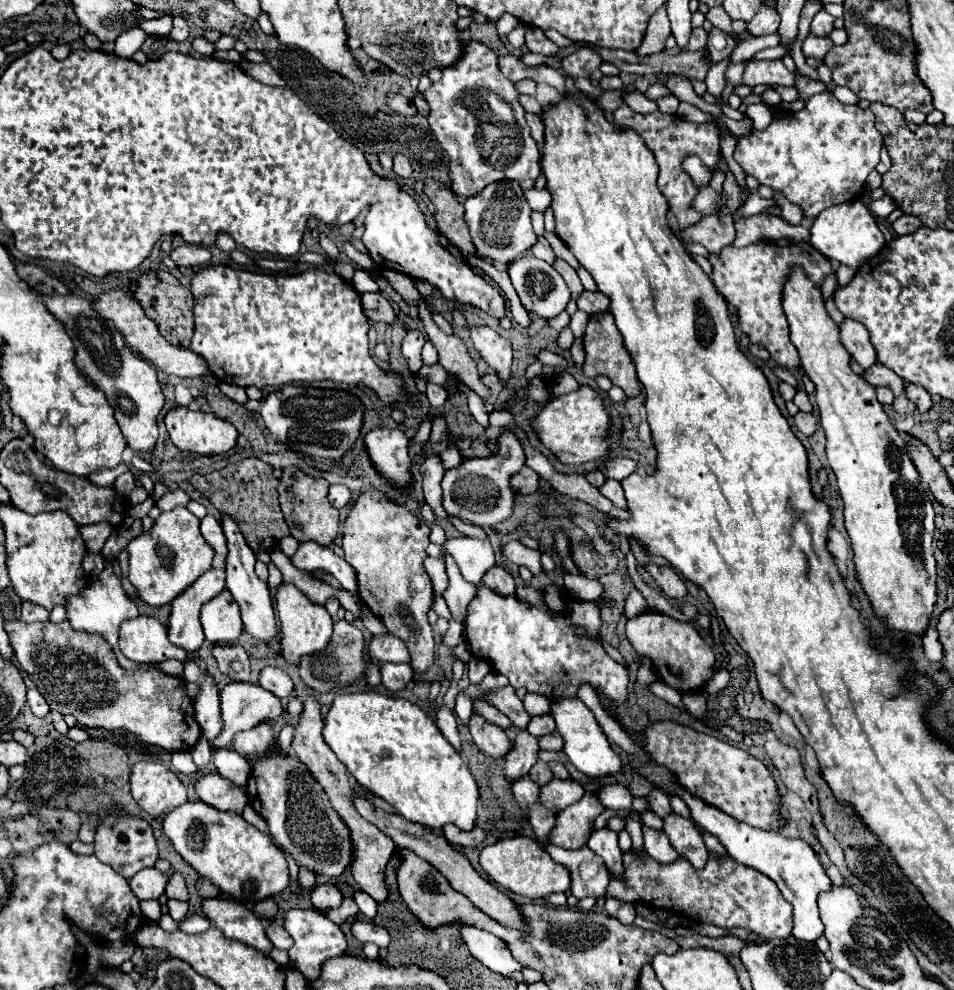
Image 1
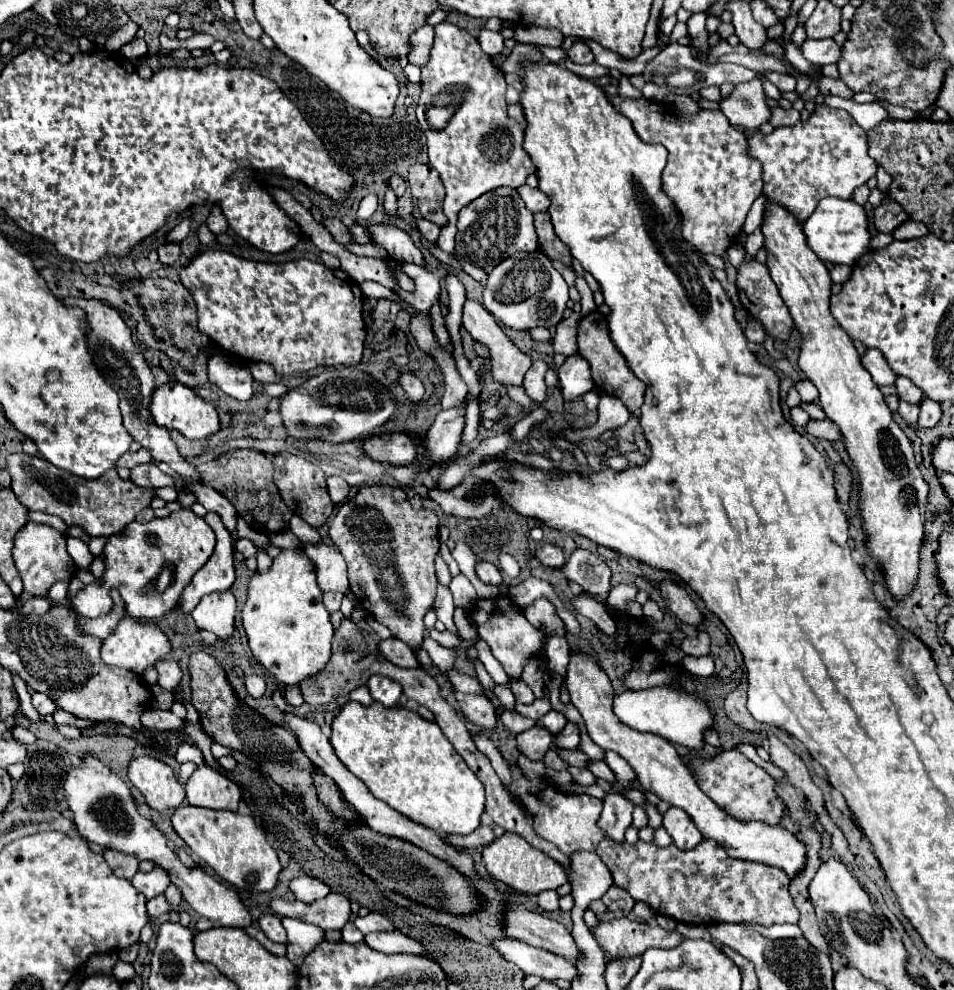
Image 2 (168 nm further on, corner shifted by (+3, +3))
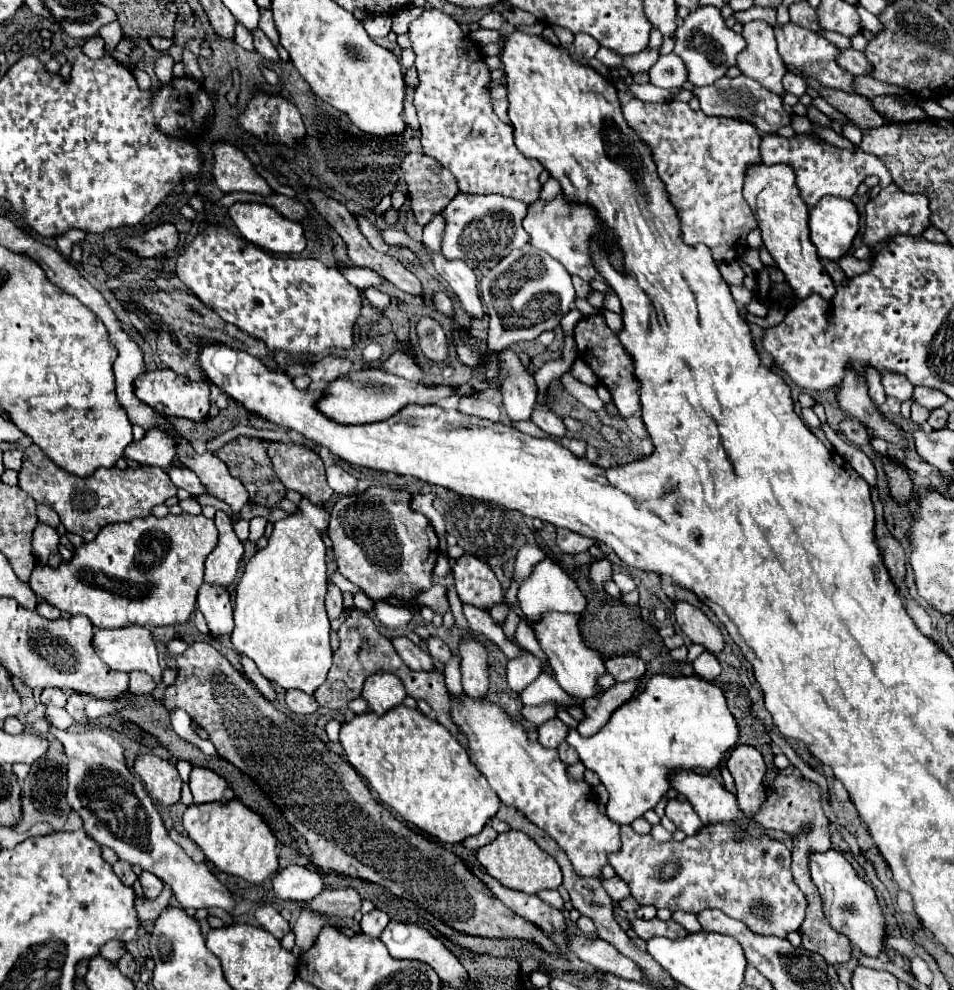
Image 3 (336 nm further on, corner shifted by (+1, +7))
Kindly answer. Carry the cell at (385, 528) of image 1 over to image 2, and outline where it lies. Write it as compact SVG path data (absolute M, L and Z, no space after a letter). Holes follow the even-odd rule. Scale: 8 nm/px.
M364 485L352 501L340 505L336 517L330 525L330 537L340 549L346 565L350 591L356 595L360 605L374 615L374 619L390 629L390 633L412 647L412 651L422 649L424 641L424 615L436 599L436 575L434 575L434 557L438 551L438 517L426 509L414 509L406 493L400 487L392 485Z

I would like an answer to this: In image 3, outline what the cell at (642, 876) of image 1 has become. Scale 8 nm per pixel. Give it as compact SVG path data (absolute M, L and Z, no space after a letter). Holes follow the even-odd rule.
M734 823L704 825L684 841L656 843L652 835L638 835L630 825L620 827L620 837L622 849L610 855L610 865L628 883L630 895L640 905L688 913L716 907L728 917L746 923L758 935L776 935L782 939L798 931L804 921L808 903L792 879L790 849L780 841L770 837L738 839Z

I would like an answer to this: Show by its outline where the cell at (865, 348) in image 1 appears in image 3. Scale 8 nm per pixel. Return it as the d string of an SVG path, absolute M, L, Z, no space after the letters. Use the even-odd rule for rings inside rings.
M882 373L882 385L886 395L896 397L898 401L912 401L914 399L914 385L906 381L906 377L898 377L896 373Z

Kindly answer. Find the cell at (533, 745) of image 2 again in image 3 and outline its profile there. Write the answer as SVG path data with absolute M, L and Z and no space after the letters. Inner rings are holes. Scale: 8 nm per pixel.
M550 719L538 727L538 741L554 749L566 739L566 733L568 733L568 727L560 719Z

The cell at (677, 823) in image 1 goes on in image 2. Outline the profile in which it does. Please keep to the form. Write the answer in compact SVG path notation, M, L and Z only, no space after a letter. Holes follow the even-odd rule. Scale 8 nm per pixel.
M670 807L664 813L662 825L668 831L668 835L674 839L676 847L682 849L682 851L690 851L702 841L702 835L696 829L696 825L692 823L692 819L688 817L688 813L678 809L678 807Z

